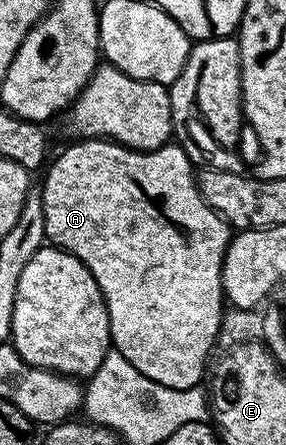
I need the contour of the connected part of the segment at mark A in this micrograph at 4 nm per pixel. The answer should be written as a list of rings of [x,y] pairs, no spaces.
[[[87,138],[74,141],[74,143],[74,146],[67,147],[54,162],[52,159],[48,163],[47,169],[44,171],[44,174],[46,173],[45,183],[39,187],[46,239],[60,250],[74,254],[89,269],[91,276],[95,276],[95,284],[99,284],[101,295],[105,297],[105,307],[109,313],[109,337],[112,349],[119,351],[135,368],[139,368],[139,372],[143,372],[143,376],[147,376],[167,388],[186,390],[198,385],[206,377],[207,359],[214,353],[218,343],[223,315],[221,269],[231,237],[229,223],[220,218],[203,200],[197,187],[194,163],[185,155],[181,146],[166,144],[158,150],[129,150],[126,146],[119,145],[118,142],[104,138]]]

